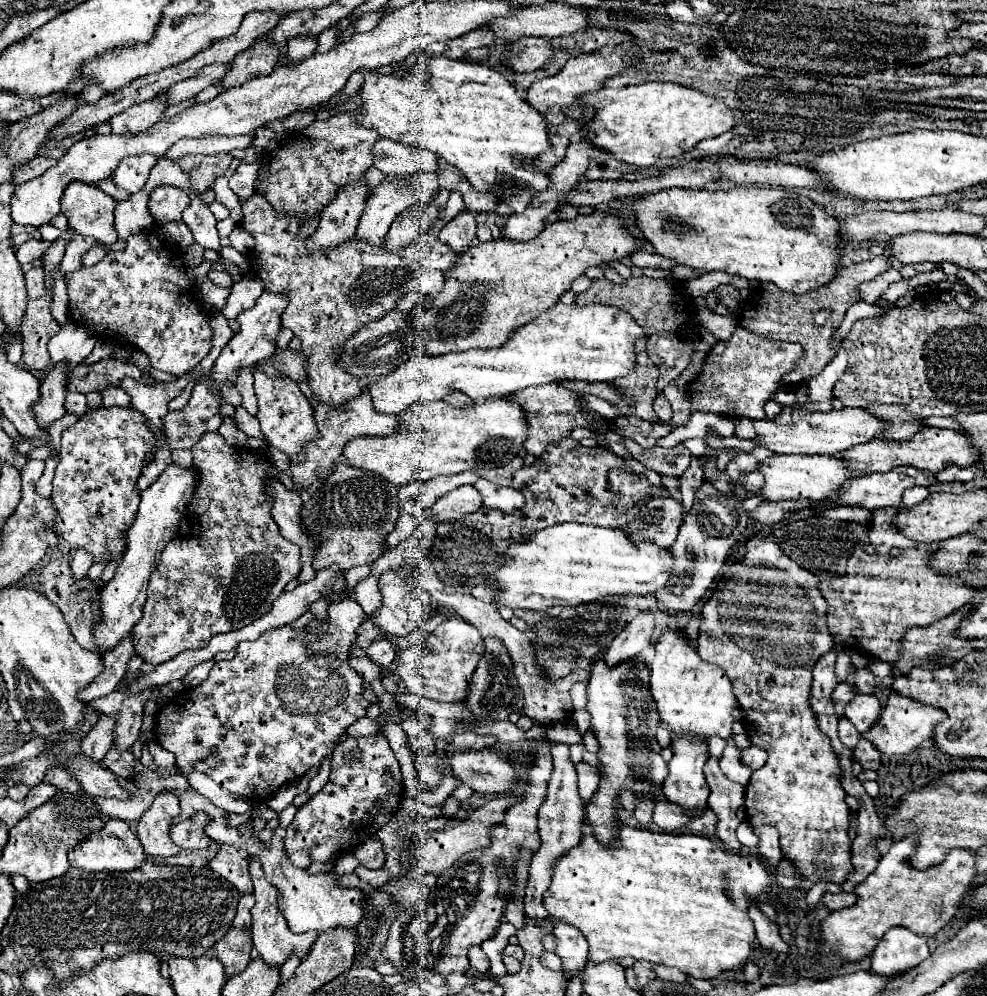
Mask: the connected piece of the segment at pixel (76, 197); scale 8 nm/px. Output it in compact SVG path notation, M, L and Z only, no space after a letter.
M70 183L62 195L62 213L80 235L98 239L104 245L118 241L114 229L116 201L96 185Z

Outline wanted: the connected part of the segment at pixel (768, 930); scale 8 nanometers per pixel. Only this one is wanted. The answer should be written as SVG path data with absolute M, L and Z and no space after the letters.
M750 907L748 915L750 915L750 919L754 921L756 937L758 937L760 947L770 949L770 953L776 955L776 957L778 957L778 955L786 955L786 953L790 951L788 943L786 943L786 941L780 937L780 933L778 933L778 925L772 923L760 909Z

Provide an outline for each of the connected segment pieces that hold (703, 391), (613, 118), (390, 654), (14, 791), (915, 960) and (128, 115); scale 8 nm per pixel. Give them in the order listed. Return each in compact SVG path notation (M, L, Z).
M738 325L728 341L718 341L718 345L708 353L700 375L688 385L692 411L710 411L728 415L732 419L736 415L764 419L766 401L770 401L772 395L780 391L784 375L796 367L802 355L804 349L800 343L764 339Z
M642 83L624 89L600 89L584 95L566 111L566 115L574 119L580 117L584 103L598 109L594 121L586 127L586 135L598 147L616 155L618 161L636 167L652 167L656 159L680 157L686 151L692 151L702 139L732 131L736 123L734 109L726 103L678 83Z
M386 637L376 639L376 641L366 649L366 653L368 653L368 657L370 657L374 663L378 663L378 665L382 665L382 667L392 665L394 659L396 659L396 649L394 649L392 641L386 639Z
M14 783L14 785L8 785L8 797L10 799L14 799L14 801L20 801L20 799L24 799L26 795L28 795L28 791L30 791L30 787L28 785L24 785L24 783Z
M892 927L872 953L872 971L878 975L896 975L920 965L928 955L930 947L926 937L906 927Z
M160 93L154 99L136 103L132 107L124 109L120 115L114 115L110 119L112 131L114 133L138 133L138 131L144 131L144 129L152 127L154 123L158 123L164 117L166 107L168 107L166 93Z

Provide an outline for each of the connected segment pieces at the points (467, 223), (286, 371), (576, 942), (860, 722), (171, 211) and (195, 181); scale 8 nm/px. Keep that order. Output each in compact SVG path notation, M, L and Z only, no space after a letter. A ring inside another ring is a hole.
M460 211L452 221L448 221L440 233L440 241L446 241L454 251L466 249L476 237L476 213Z
M276 347L278 355L264 359L264 371L268 375L288 375L294 381L304 381L306 379L306 369L304 369L304 355L296 355L290 349L280 351Z
M554 923L554 937L556 937L556 955L562 959L562 973L566 977L574 977L578 969L584 967L588 957L588 941L576 927L570 923Z
M858 693L846 707L846 717L854 723L854 727L864 733L868 731L876 719L880 717L880 711L882 711L882 705L880 705L880 699L876 695L866 695L866 693Z
M164 185L164 187L156 187L150 193L148 209L158 223L166 223L166 221L178 221L180 213L188 207L188 203L190 199L182 189Z
M230 153L218 155L186 155L182 157L182 169L186 169L192 177L192 187L198 191L208 191L214 187L214 181L226 173L232 163ZM192 159L196 159L192 167Z

